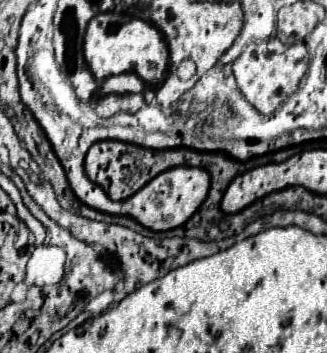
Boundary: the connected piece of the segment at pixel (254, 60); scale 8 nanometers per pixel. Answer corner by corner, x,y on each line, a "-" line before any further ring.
256,42
246,46
246,50
232,62
232,74
238,82
240,92
244,98
262,114
272,114
290,90
298,86
302,80
302,74
306,74
308,66
308,50
304,44
292,44
286,48
284,54
270,54
266,50
266,42

